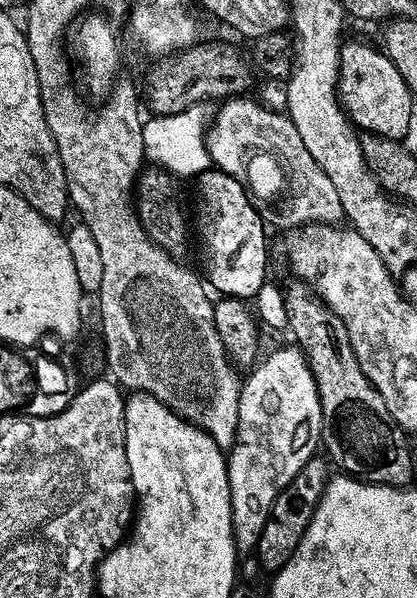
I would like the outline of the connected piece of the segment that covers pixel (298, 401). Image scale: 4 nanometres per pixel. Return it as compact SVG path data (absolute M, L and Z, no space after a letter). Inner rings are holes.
M291 347L280 348L277 352L270 353L265 360L263 357L240 385L236 443L232 445L226 458L232 507L232 536L236 539L236 551L240 554L255 553L256 543L270 518L270 510L274 510L278 494L282 494L282 490L286 490L286 486L294 482L298 470L302 470L302 466L306 466L306 462L317 455L322 444L324 419L316 378L308 364L308 357L299 347Z

